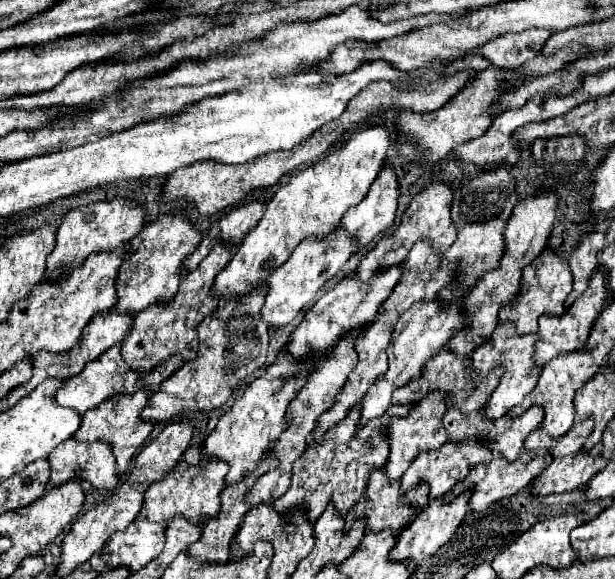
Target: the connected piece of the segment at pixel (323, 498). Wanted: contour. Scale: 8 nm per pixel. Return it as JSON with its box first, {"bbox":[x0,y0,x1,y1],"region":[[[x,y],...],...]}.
{"bbox":[274,403,414,523],"region":[[[394,403],[380,419],[374,419],[358,429],[360,421],[360,407],[348,411],[348,415],[342,419],[342,423],[336,423],[332,429],[324,433],[324,441],[316,441],[306,447],[306,451],[300,455],[300,459],[292,467],[292,485],[288,491],[274,501],[274,507],[278,513],[284,513],[292,509],[294,505],[304,505],[310,523],[316,523],[316,519],[324,513],[326,505],[334,501],[334,507],[340,513],[346,513],[366,491],[368,475],[376,469],[380,469],[390,453],[388,439],[384,437],[388,419],[392,417],[406,417],[412,411],[414,403]]]}

